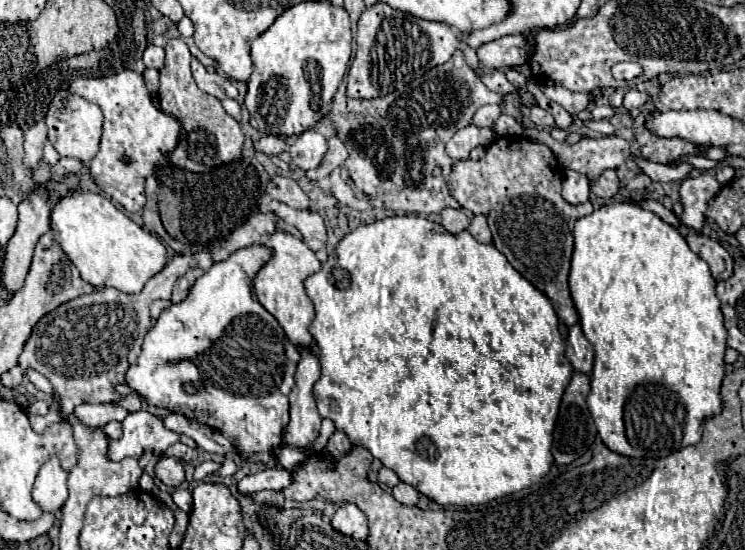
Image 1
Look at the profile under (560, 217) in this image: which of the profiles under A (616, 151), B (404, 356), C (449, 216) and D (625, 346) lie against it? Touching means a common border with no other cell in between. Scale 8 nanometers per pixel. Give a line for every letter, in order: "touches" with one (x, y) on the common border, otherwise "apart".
A: touches (546, 146)
B: touches (529, 282)
C: touches (465, 211)
D: touches (569, 267)

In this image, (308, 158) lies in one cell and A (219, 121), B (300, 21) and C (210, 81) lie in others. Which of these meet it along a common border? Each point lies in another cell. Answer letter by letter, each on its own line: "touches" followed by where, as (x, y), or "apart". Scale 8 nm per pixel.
A: apart
B: touches (302, 133)
C: apart

